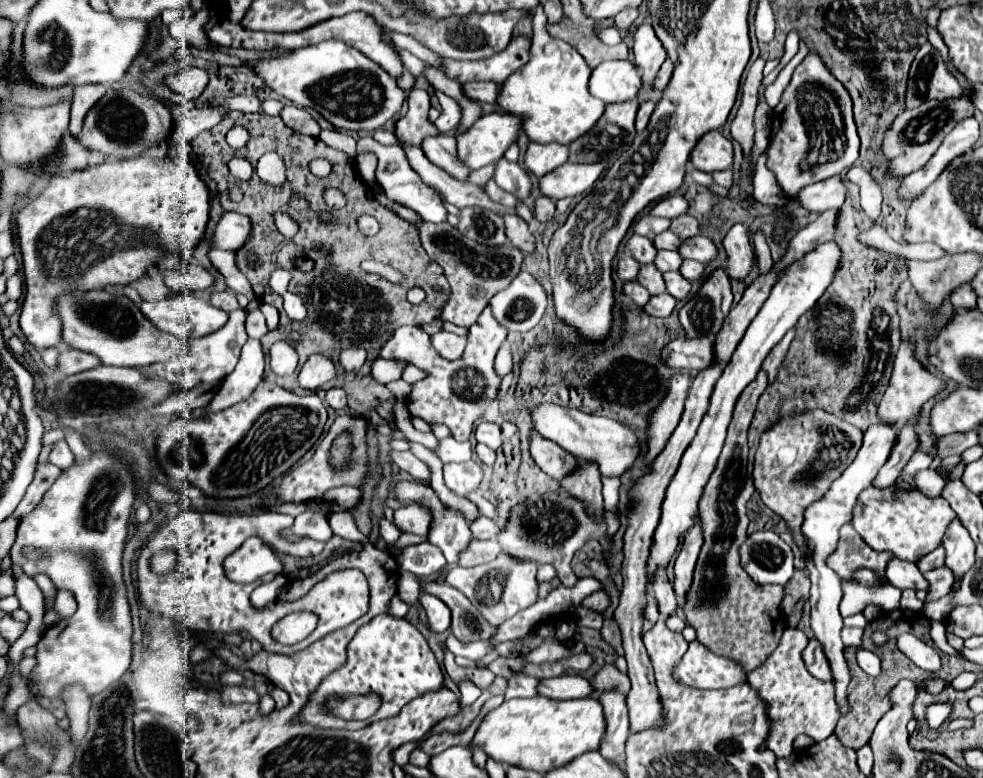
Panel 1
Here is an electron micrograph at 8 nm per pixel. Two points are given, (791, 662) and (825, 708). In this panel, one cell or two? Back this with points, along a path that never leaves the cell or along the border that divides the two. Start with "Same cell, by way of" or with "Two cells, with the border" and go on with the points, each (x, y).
Same cell, by way of (821, 693)

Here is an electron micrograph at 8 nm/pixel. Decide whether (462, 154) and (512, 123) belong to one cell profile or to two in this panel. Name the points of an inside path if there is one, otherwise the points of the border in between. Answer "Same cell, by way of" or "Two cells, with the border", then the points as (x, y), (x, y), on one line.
Same cell, by way of (467, 140), (501, 125)

